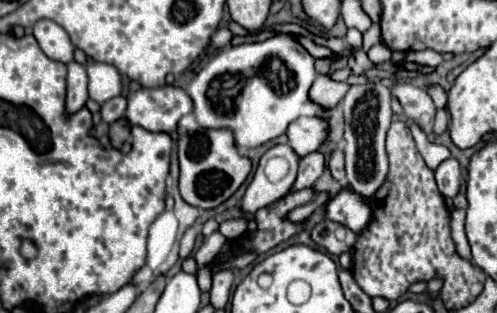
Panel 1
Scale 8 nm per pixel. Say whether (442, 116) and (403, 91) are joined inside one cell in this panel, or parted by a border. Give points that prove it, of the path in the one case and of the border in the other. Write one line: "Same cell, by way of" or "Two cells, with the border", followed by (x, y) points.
Two cells, with the border (431, 135), (434, 117), (437, 109)

